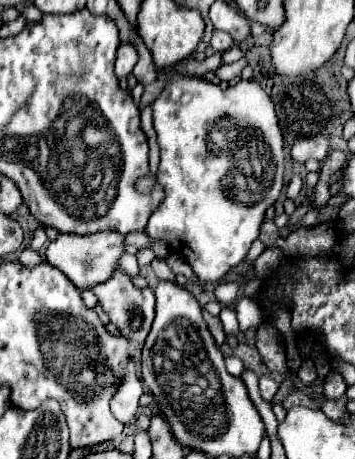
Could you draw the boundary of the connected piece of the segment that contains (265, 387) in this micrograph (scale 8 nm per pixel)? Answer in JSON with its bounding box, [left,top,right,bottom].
[258,376,278,402]

